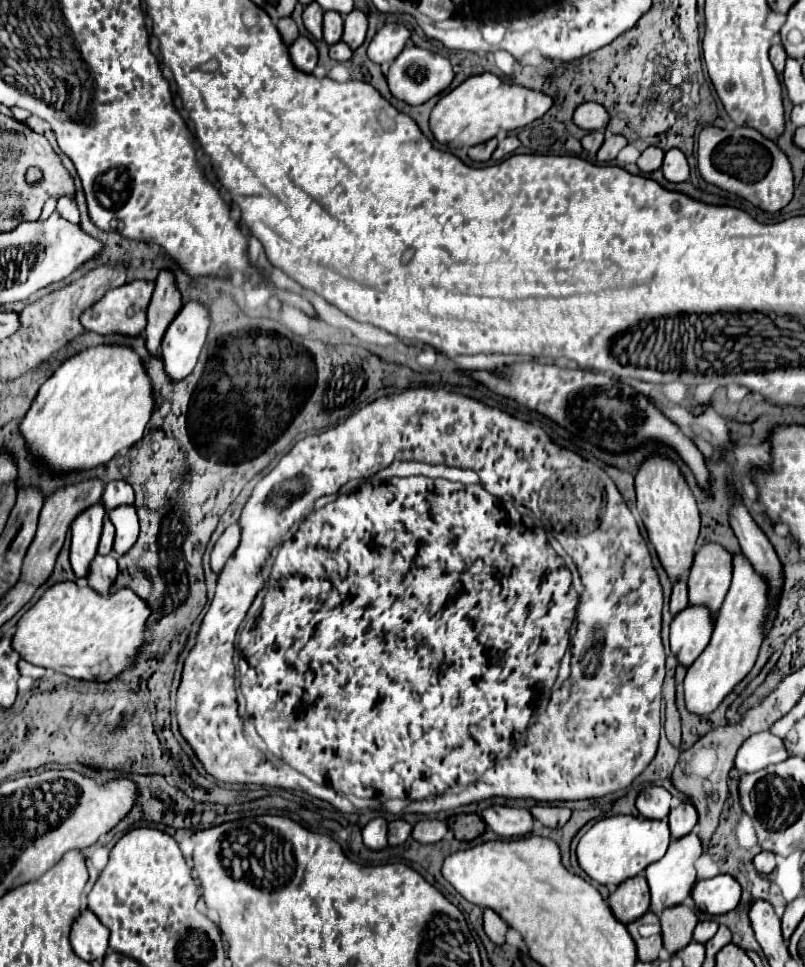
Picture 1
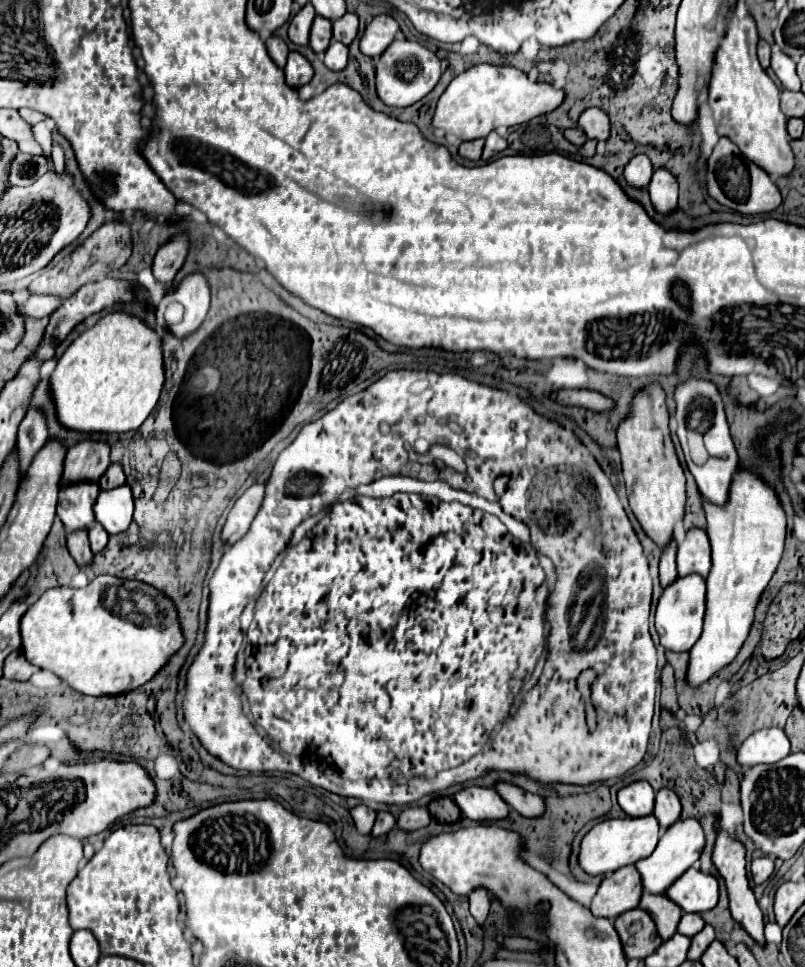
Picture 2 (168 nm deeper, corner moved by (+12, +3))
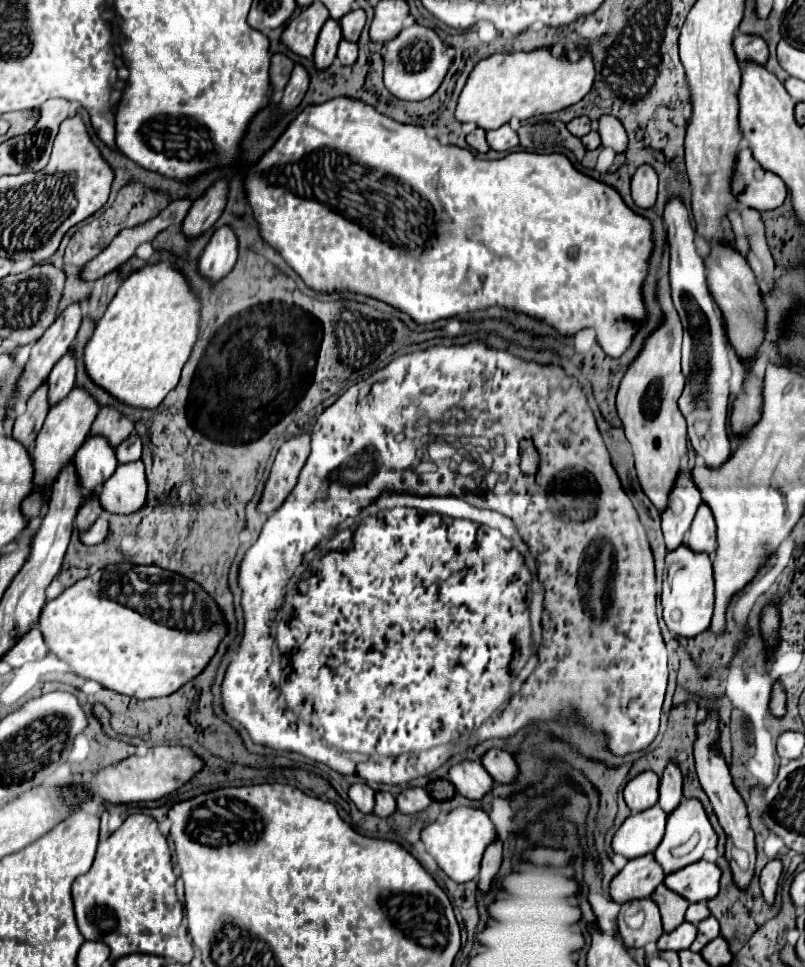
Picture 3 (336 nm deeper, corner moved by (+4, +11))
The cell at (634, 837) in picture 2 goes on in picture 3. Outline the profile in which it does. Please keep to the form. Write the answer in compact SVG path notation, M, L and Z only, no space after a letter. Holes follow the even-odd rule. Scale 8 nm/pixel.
M658 806L628 816L612 836L612 850L624 858L640 858L658 848L666 827L666 814Z

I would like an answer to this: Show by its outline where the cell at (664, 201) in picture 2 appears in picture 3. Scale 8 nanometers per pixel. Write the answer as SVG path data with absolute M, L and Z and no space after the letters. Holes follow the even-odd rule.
M668 200L664 206L664 222L668 226L672 302L684 326L682 374L686 376L686 388L680 396L680 412L688 422L688 438L698 458L708 468L720 468L732 454L728 434L728 378L732 370L724 344L722 322L716 314L712 294L708 292L706 268L694 246L694 228L690 226L686 204L680 200Z

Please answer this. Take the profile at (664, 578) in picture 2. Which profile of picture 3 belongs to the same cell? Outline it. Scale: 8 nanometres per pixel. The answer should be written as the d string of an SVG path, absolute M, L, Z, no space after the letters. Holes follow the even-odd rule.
M686 468L678 474L670 494L668 508L666 512L662 512L662 532L668 550L676 550L680 542L684 542L684 536L690 530L700 502L700 492L690 476L690 468Z

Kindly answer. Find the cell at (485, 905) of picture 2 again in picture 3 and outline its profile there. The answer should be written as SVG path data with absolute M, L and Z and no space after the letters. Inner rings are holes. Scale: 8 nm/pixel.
M496 840L494 844L488 846L488 850L482 858L482 870L478 876L478 890L480 892L488 892L492 888L492 880L496 878L500 864L502 864L502 842Z

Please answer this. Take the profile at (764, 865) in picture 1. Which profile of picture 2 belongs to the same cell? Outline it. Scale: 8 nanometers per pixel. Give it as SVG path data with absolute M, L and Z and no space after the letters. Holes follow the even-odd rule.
M762 856L762 858L756 858L752 862L752 880L754 884L764 884L774 872L774 862L768 858L768 856Z

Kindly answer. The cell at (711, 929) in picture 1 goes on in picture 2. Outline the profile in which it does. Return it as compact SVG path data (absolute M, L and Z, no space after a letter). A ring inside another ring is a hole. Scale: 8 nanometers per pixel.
M684 914L680 924L678 924L678 932L692 938L694 934L698 934L704 928L704 924L706 922L700 918L700 914Z

